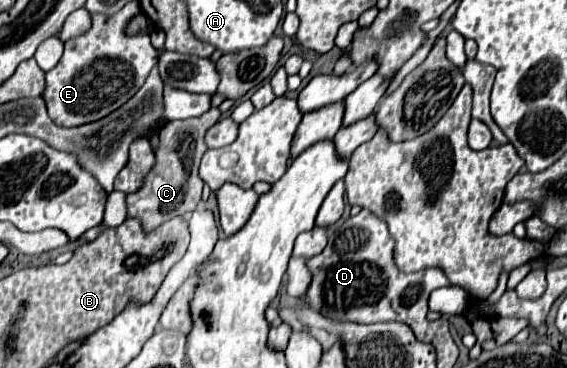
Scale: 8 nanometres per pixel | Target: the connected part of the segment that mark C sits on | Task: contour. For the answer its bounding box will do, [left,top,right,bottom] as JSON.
[125,108,221,232]

